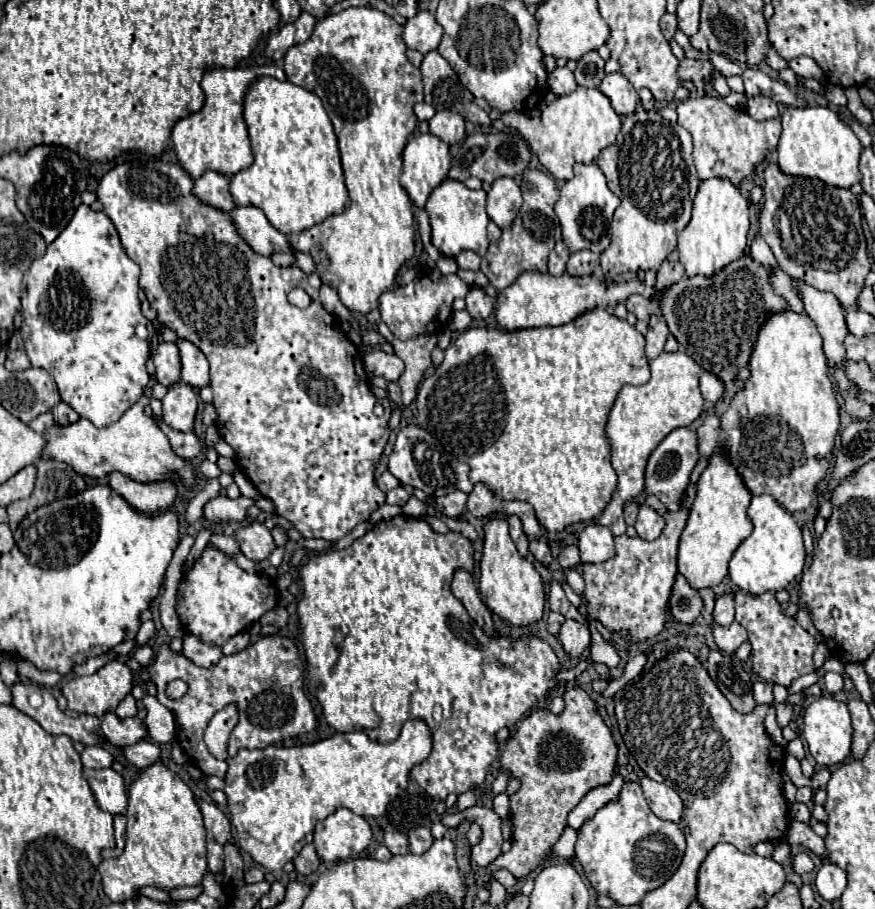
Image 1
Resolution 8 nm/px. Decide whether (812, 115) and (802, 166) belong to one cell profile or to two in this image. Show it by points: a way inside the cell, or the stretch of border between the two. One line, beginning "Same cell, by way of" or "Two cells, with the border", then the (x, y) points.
Same cell, by way of (822, 145)

